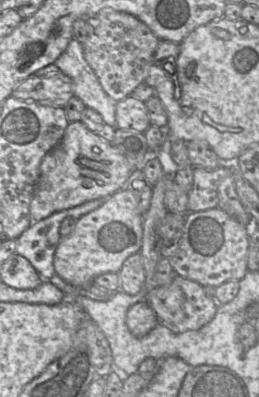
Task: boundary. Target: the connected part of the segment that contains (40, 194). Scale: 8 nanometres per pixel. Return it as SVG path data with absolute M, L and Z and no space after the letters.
M70 121L61 141L41 161L37 186L29 207L31 220L37 222L85 202L108 198L124 187L132 171L128 160L113 145L80 121Z

